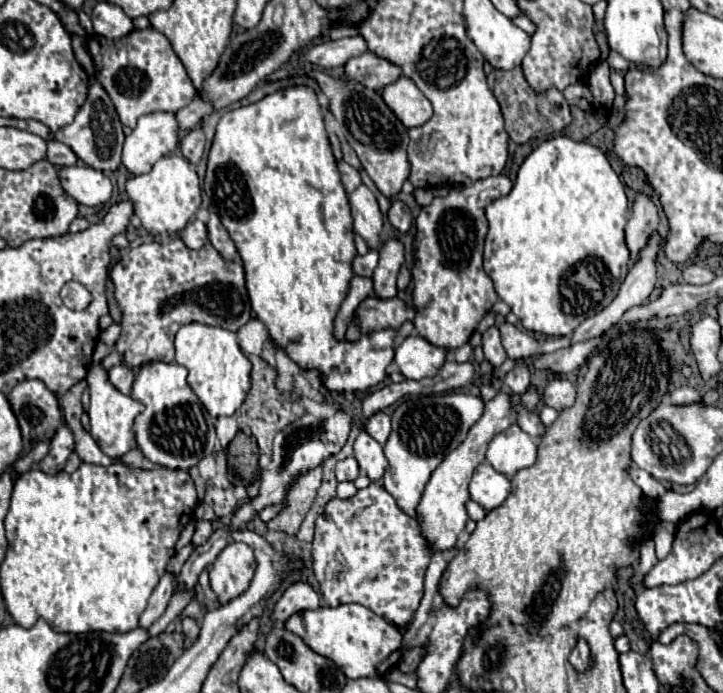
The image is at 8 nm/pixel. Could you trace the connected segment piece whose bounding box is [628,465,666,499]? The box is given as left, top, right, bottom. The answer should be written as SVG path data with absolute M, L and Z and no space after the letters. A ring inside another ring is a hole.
M634 465L628 467L628 475L642 489L642 493L646 497L650 497L650 499L658 499L658 497L662 497L666 493L666 489L664 489L664 485L660 481L656 481L650 473L646 473L646 471L642 471L642 469L634 467Z

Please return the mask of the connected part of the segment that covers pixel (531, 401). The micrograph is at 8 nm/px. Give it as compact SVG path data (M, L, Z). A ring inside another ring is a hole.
M536 387L528 389L526 393L522 393L522 395L520 395L520 399L522 399L522 403L524 403L524 407L526 407L528 411L538 411L540 393L538 393L538 389L536 389Z

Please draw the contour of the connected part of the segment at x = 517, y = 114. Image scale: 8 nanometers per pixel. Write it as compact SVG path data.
M514 67L510 71L494 69L488 77L490 77L490 89L494 97L498 99L502 115L504 115L506 133L510 135L514 143L526 143L530 139L548 137L552 133L560 133L564 127L570 125L572 115L564 95L556 89L550 89L546 93L534 93L534 89L524 79L522 67Z

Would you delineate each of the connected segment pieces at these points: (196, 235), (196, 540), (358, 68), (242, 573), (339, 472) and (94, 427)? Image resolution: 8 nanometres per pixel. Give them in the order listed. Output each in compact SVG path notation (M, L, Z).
M198 219L190 221L182 233L180 233L182 241L190 247L190 249L198 249L198 247L204 247L208 243L208 231L206 231L206 225Z
M196 519L196 531L194 531L194 537L192 537L192 543L198 547L202 543L206 543L206 539L210 537L212 533L212 523L206 521L206 519Z
M370 51L348 59L344 65L346 77L360 81L362 85L380 91L382 87L394 83L400 75L402 69L394 67L394 63L386 63L386 59L378 59L378 55L370 55Z
M228 543L216 557L210 569L210 587L220 599L228 603L230 599L242 595L250 585L256 571L256 559L246 543Z
M354 457L338 461L336 465L336 479L338 481L354 481L358 477L358 463Z
M94 361L92 363L92 367L88 369L88 375L86 375L86 381L90 385L90 394L89 387L87 387L82 395L82 404L84 413L90 415L90 435L94 437L94 441L112 459L122 457L128 451L136 449L136 443L134 443L134 419L142 411L142 403L138 403L130 395L122 395L110 383L110 379L106 375L106 367L100 361Z

